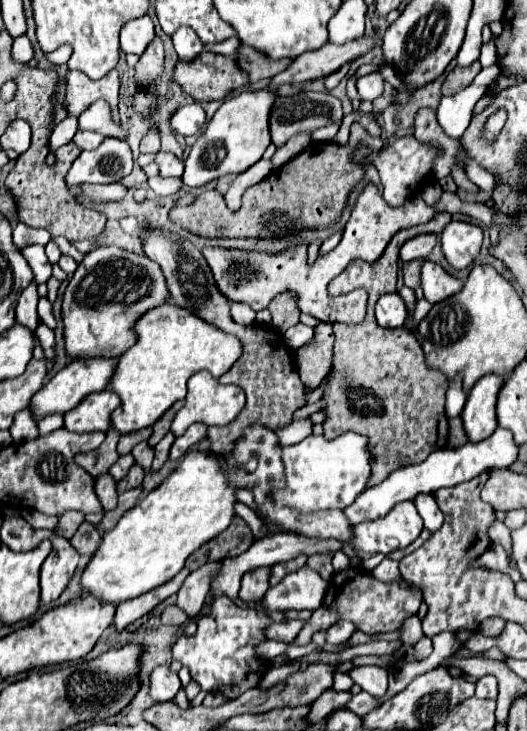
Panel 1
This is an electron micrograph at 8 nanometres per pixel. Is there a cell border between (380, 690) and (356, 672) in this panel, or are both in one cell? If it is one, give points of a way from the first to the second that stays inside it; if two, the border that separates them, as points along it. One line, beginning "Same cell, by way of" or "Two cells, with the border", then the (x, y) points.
Same cell, by way of (368, 683)

